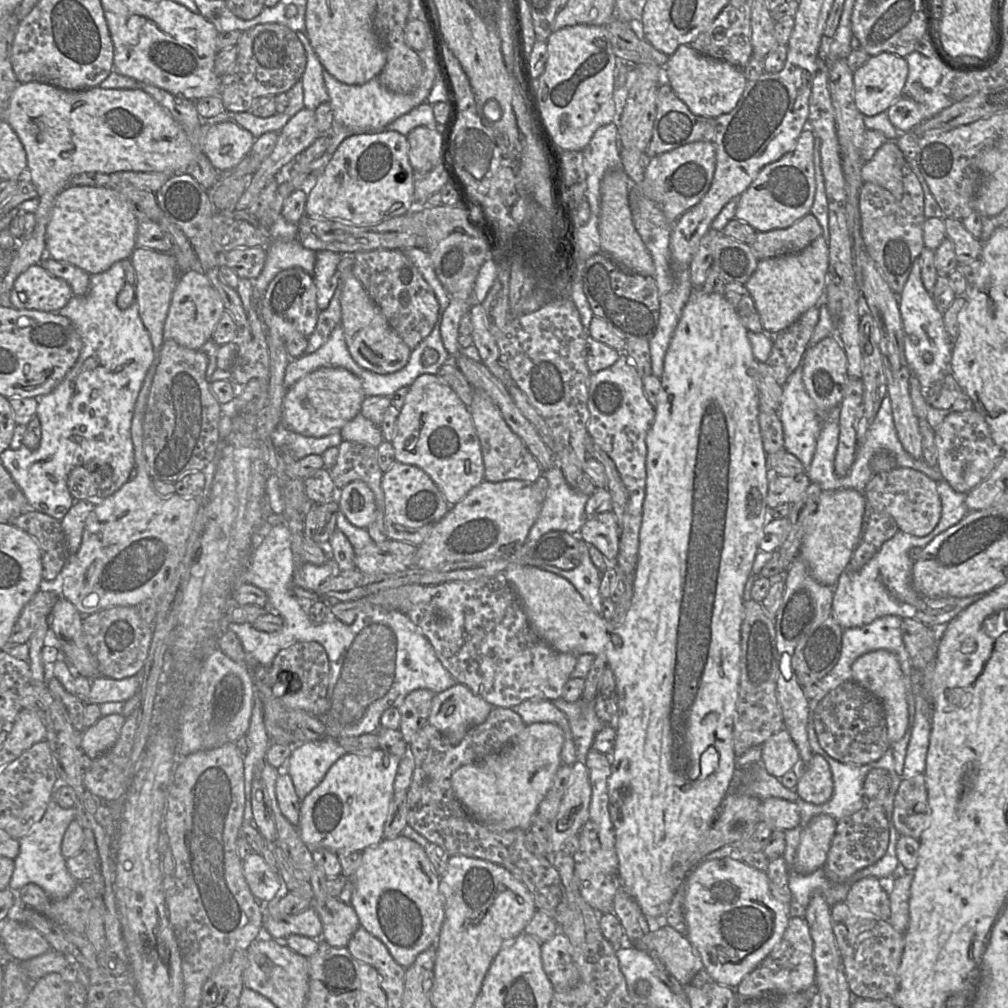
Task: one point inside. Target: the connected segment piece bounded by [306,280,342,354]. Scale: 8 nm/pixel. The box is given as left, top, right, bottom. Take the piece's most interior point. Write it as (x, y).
(329, 318)

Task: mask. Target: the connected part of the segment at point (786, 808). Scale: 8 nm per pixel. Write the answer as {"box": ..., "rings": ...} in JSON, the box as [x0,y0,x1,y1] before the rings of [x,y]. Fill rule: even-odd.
{"box":[759,797,801,831],"rings":[[[770,797],[761,801],[759,820],[774,829],[786,831],[801,825],[801,814],[795,802]]]}

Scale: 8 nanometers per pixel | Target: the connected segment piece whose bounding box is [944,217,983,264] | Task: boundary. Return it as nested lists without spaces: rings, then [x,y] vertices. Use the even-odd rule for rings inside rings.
[[[947,217],[944,222],[947,237],[954,244],[959,264],[970,264],[973,261],[978,261],[982,254],[983,243],[966,229],[962,220]]]

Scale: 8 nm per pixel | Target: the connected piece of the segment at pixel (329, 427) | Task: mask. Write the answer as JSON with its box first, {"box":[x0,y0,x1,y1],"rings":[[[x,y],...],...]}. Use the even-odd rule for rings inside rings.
{"box":[282,367,366,437],"rings":[[[322,367],[300,380],[283,400],[282,423],[290,430],[309,437],[323,437],[340,430],[346,423],[361,413],[366,394],[361,380],[342,367]]]}

